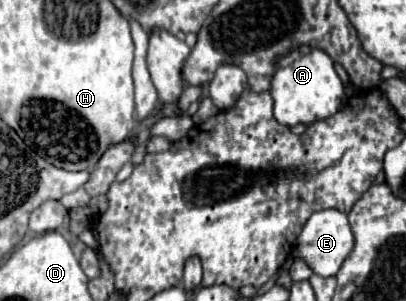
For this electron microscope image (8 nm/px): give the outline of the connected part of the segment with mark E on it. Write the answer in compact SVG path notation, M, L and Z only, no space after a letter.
M326 208L326 210L318 210L314 212L308 222L304 224L302 234L296 240L294 246L294 258L302 258L308 262L308 266L318 274L318 276L336 276L336 272L340 270L342 262L348 258L348 254L354 248L354 234L350 230L350 222L348 216L336 208Z

